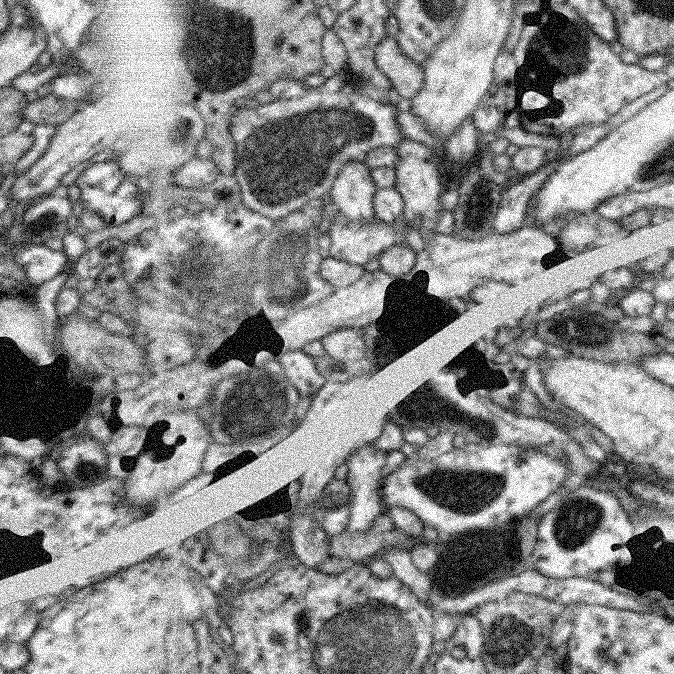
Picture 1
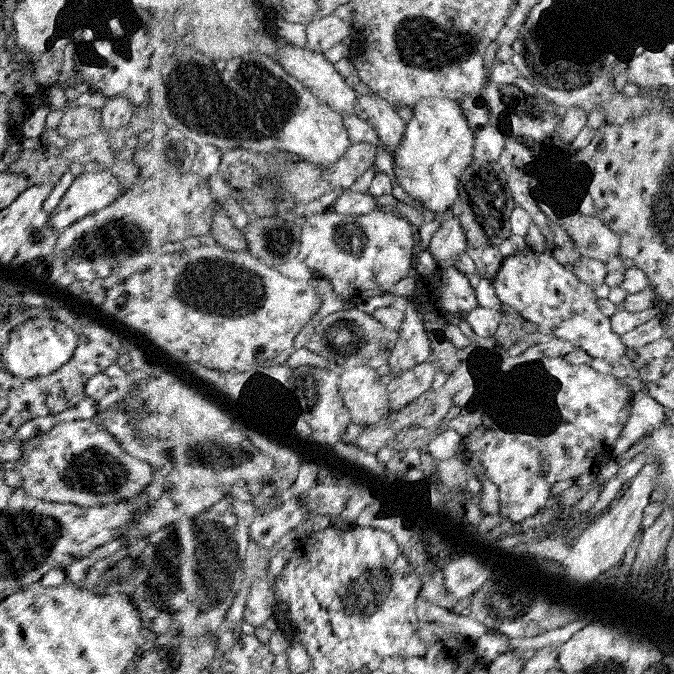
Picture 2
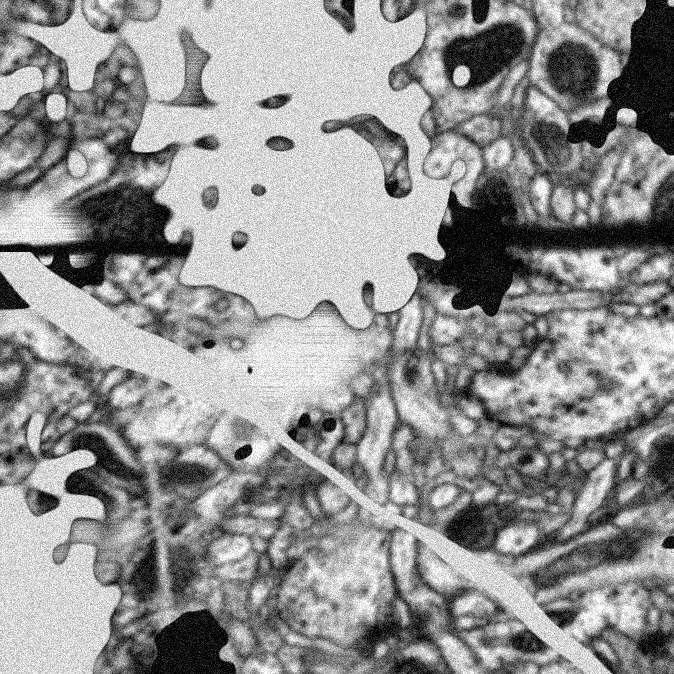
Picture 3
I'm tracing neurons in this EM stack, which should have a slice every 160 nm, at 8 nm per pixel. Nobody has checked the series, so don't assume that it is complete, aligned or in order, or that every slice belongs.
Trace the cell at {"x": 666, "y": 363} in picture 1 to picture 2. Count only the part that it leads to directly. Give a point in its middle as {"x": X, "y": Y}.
{"x": 539, "y": 289}

